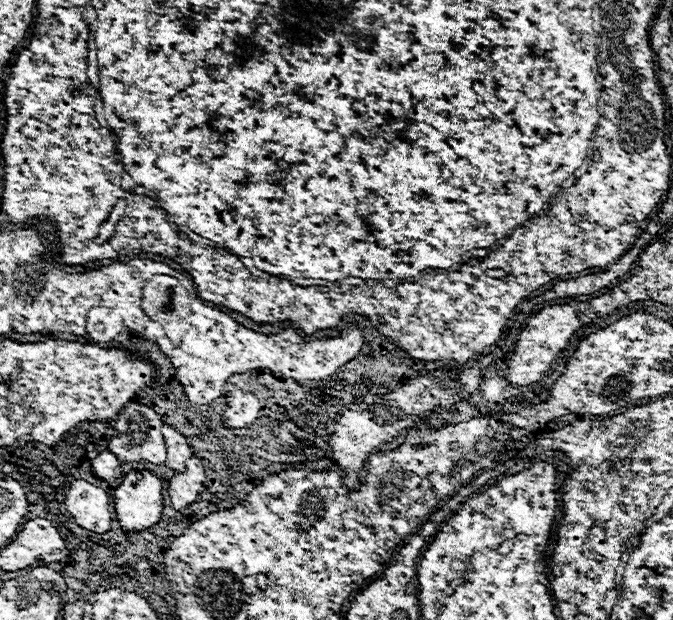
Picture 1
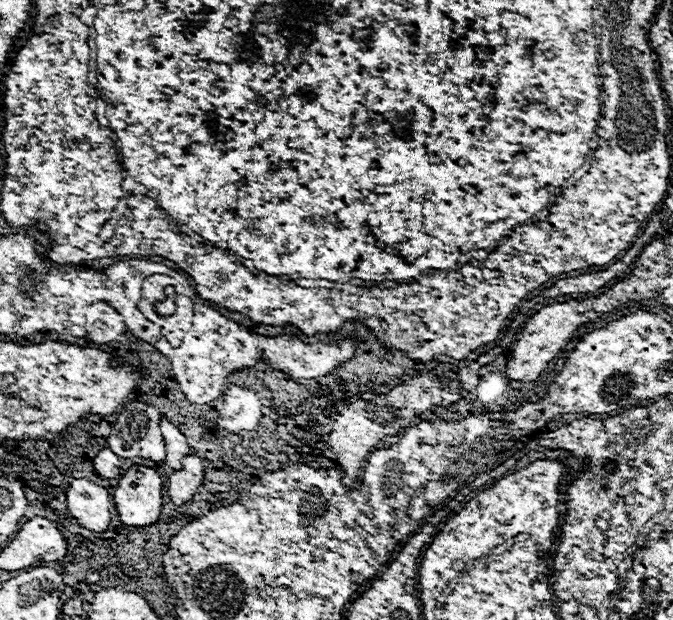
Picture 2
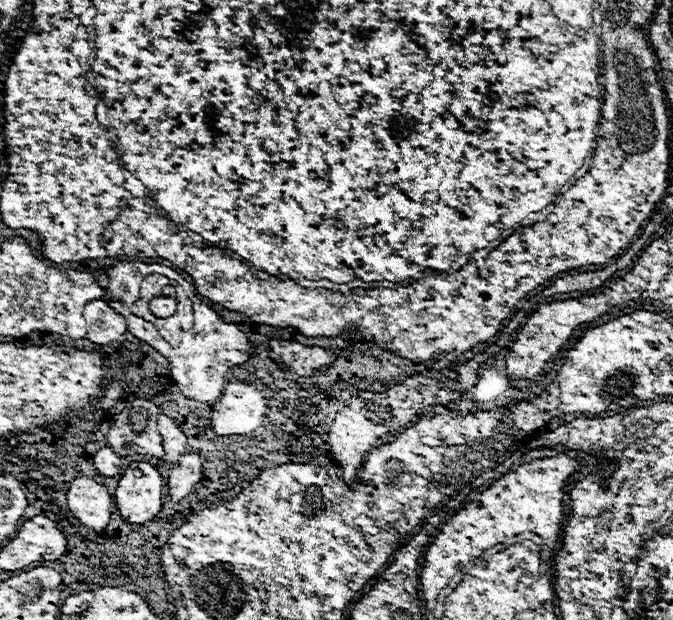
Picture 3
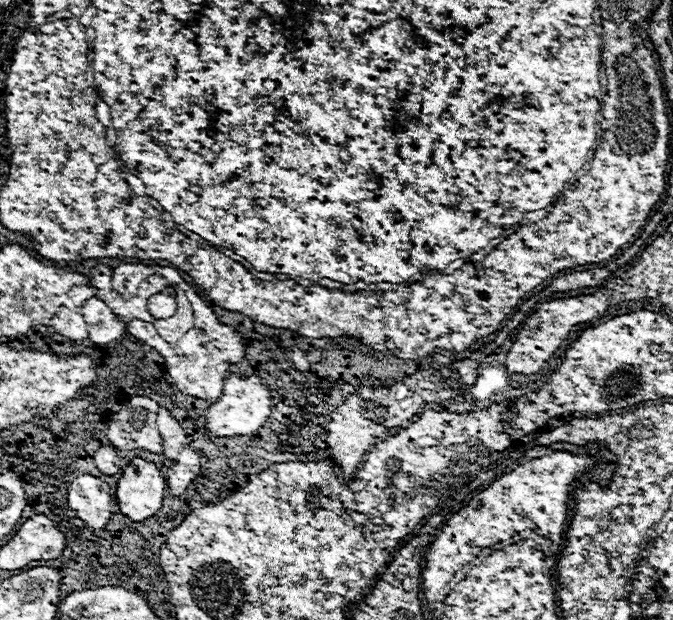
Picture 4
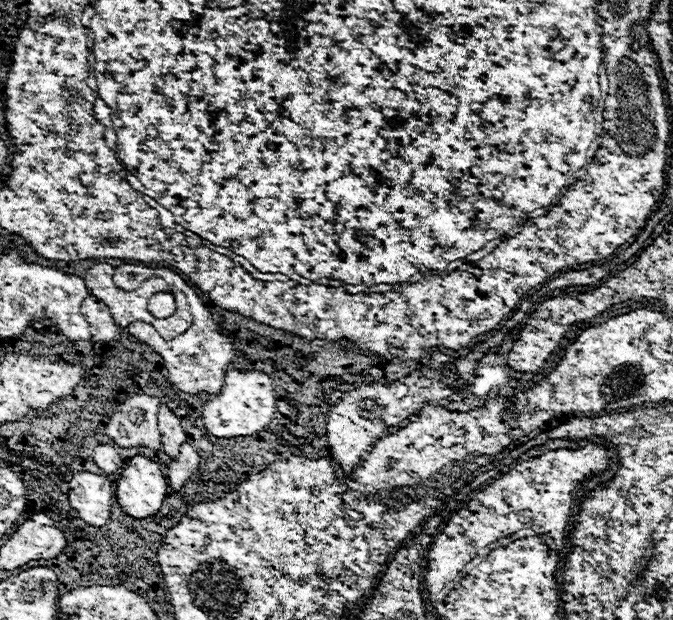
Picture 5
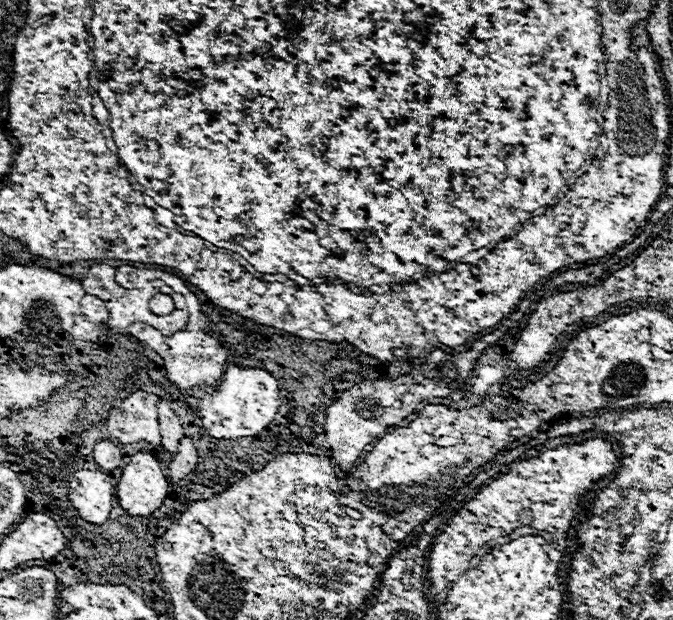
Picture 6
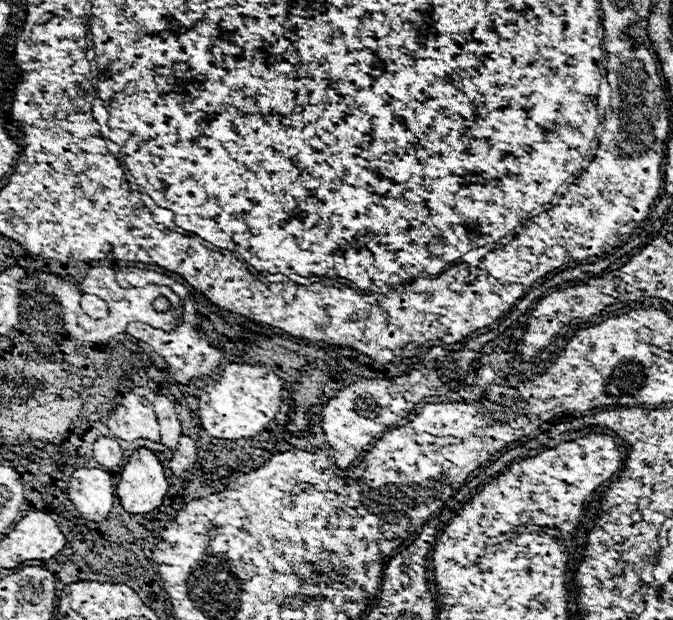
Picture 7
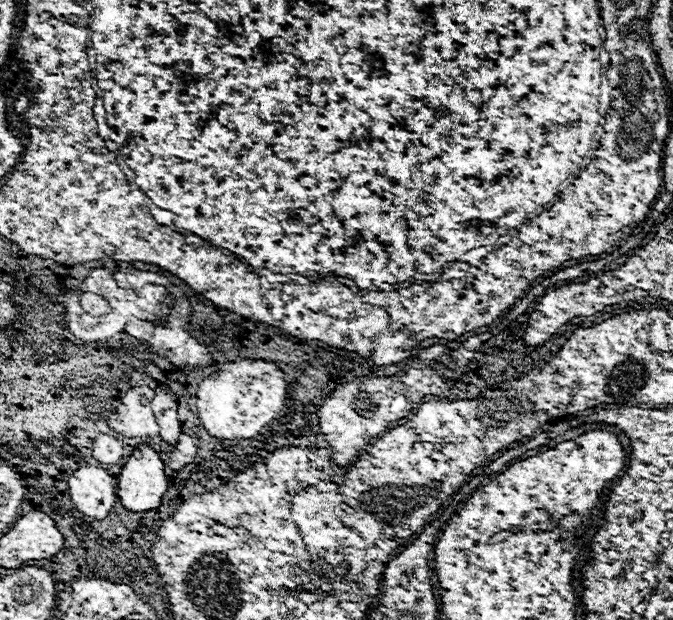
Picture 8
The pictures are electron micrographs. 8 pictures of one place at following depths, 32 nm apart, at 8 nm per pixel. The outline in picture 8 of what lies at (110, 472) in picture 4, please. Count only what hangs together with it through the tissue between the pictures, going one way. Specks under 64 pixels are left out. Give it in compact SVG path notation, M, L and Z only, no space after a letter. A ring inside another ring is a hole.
M100 434L98 438L94 438L92 442L92 456L102 464L102 466L118 466L120 460L124 458L122 456L124 452L124 446L118 438L114 436L106 436L106 434Z

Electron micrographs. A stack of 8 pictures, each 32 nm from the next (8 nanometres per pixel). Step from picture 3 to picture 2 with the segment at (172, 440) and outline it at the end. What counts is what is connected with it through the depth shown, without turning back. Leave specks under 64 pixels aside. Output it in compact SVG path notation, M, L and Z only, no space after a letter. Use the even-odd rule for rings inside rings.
M162 418L162 422L160 422L160 430L162 430L164 442L166 442L166 466L180 470L182 458L190 454L186 436L174 424L170 424L166 418Z

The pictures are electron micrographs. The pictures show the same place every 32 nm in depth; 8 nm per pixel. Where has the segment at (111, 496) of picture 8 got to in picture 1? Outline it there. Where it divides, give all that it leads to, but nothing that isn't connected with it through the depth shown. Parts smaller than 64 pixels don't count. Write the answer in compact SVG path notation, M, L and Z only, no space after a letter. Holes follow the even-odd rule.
M86 480L72 482L66 492L66 510L72 514L78 526L104 534L110 530L110 494Z

